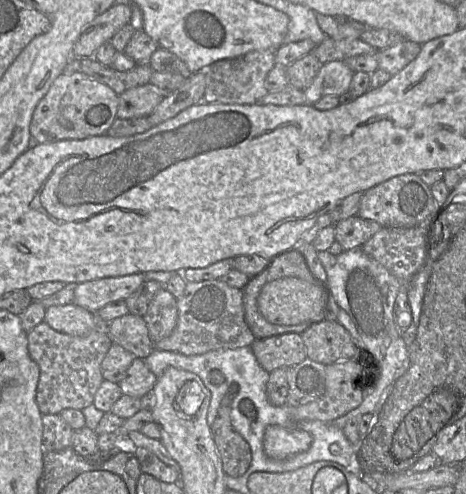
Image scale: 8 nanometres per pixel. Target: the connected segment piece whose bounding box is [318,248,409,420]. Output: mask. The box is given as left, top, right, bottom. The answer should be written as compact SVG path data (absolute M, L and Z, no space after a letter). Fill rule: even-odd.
M362 248L343 251L333 255L328 251L318 251L326 274L331 295L338 306L344 310L354 323L364 345L365 352L373 357L372 367L364 366L364 377L360 385L365 388L364 398L360 406L348 414L351 418L361 418L365 414L377 413L399 375L406 371L408 346L402 338L402 332L395 325L393 308L401 282L386 268L368 257ZM377 367L377 372L376 372Z

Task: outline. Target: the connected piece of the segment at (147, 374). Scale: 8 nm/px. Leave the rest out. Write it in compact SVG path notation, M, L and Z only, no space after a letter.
M135 357L118 384L123 395L141 398L153 390L157 380L158 378L148 368L145 359Z

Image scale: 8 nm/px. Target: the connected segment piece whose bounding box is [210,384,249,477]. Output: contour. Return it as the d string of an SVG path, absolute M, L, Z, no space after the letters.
M238 385L229 388L229 396L225 396L218 409L217 416L210 426L214 443L221 459L222 470L231 477L240 476L241 454L249 451L249 445L244 438L235 431L230 419L230 402L238 391Z

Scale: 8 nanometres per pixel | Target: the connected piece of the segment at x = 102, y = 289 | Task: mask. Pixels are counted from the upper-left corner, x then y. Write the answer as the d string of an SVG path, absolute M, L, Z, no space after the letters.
M144 273L82 282L76 285L72 303L97 313L109 303L125 301L144 282Z

